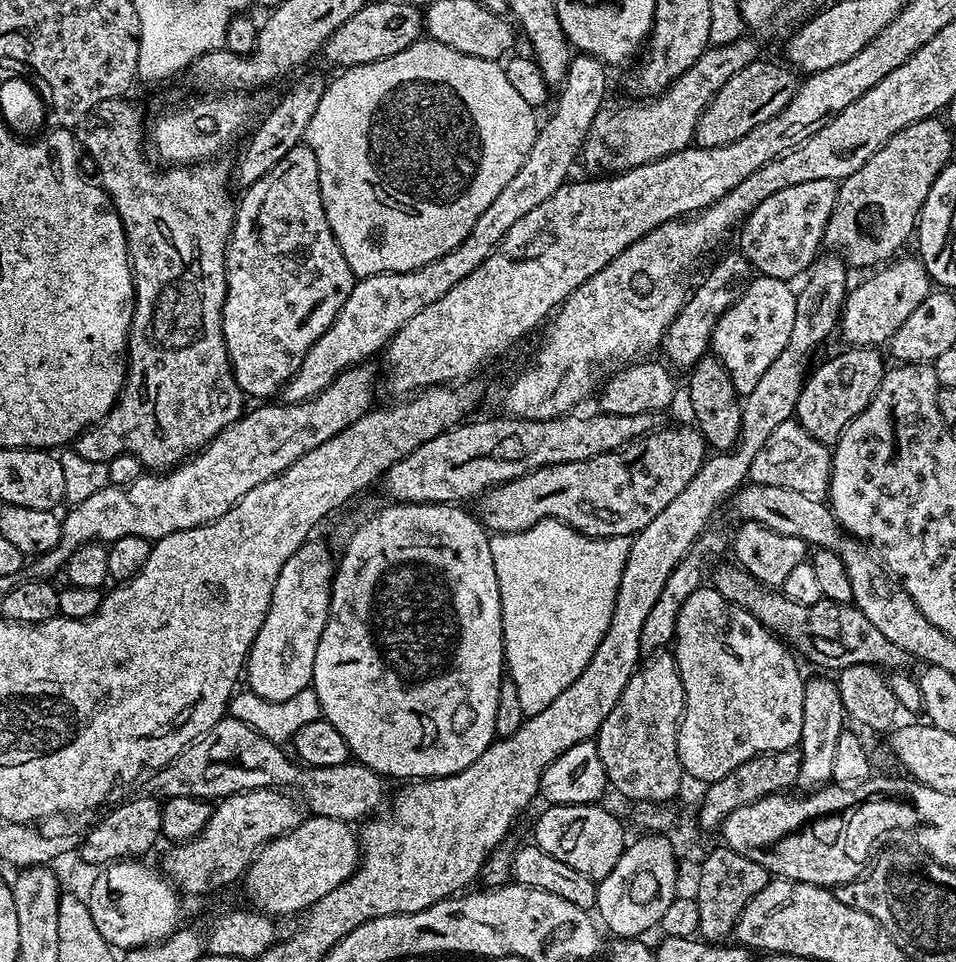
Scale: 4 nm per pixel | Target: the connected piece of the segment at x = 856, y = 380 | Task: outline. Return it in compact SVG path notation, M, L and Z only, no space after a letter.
M848 346L845 352L824 360L811 369L804 382L804 389L796 403L796 423L802 425L814 439L832 446L840 435L870 406L878 386L884 380L886 363L880 357L881 349L876 346Z

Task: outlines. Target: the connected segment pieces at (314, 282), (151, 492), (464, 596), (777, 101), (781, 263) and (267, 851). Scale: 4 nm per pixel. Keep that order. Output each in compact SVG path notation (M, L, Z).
M307 143L290 150L274 170L258 178L241 196L244 197L239 197L236 223L232 225L228 254L224 257L228 289L220 317L237 389L245 397L257 396L257 401L264 402L279 393L284 381L302 366L310 346L326 334L350 294L354 277L328 225L320 197L318 162Z
M368 362L353 364L345 372L336 375L313 400L303 400L297 404L261 403L256 406L260 408L254 409L253 412L245 411L239 420L223 428L207 446L177 464L175 468L169 468L159 474L142 474L137 480L123 486L107 486L86 501L71 505L67 509L69 512L63 513L62 516L58 546L31 561L31 575L36 578L55 577L55 572L59 573L63 569L70 554L74 554L74 550L78 550L78 546L83 544L111 542L127 536L137 536L155 542L175 532L197 528L222 518L222 514L226 514L226 510L235 506L243 496L250 494L254 486L282 474L282 470L298 462L302 454L310 454L310 450L322 446L322 442L334 438L342 430L346 430L346 426L358 422L358 418L369 412L374 404L372 383L376 380L376 372L370 365Z
M388 502L381 512L368 516L352 532L352 537L344 544L344 553L339 553L336 565L336 577L332 580L332 597L328 607L328 621L322 630L322 638L318 642L318 654L314 654L314 674L312 675L311 687L318 694L318 702L323 719L328 720L345 739L349 753L359 763L364 764L370 770L374 770L380 776L391 778L391 776L408 776L404 778L431 778L434 776L449 776L458 770L466 770L482 750L486 750L492 744L496 736L495 711L498 709L499 684L506 677L506 665L504 662L504 631L502 630L502 602L498 590L498 574L494 574L494 558L490 554L490 536L483 524L475 515L467 512L467 507L450 504L401 504L399 502Z
M757 58L753 64L746 66L746 70L738 70L738 74L734 74L734 78L730 78L730 82L726 82L718 94L714 94L706 110L702 110L696 127L695 147L717 148L738 142L738 138L750 134L754 126L770 122L774 114L781 112L790 98L794 98L798 76L791 67L780 64L767 64L764 58Z
M835 180L788 186L771 194L748 215L739 229L738 248L759 275L792 282L795 276L803 277L807 273L824 244L824 231L834 210L837 187Z
M312 814L301 819L297 828L264 845L242 877L244 892L252 899L251 907L272 918L300 914L346 882L361 863L357 833L348 828L343 820Z

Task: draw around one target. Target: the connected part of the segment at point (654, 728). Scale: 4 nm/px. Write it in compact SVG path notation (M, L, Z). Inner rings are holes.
M656 654L645 659L630 678L626 690L622 690L622 698L618 698L614 710L610 710L606 722L602 722L599 732L594 737L596 749L602 758L602 766L608 775L609 785L613 789L617 788L628 800L640 800L636 802L663 805L665 802L675 801L679 794L679 779L685 772L678 754L678 734L682 717L684 691L675 655Z

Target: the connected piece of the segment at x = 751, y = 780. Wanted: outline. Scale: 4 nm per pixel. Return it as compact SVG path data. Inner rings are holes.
M799 747L787 748L781 752L767 752L750 758L746 762L742 762L742 766L730 770L730 774L726 774L726 778L711 781L700 808L699 825L701 829L719 829L723 825L724 819L734 810L738 810L738 806L746 806L750 802L758 802L764 796L784 794L795 789L798 770L801 766L802 757Z

